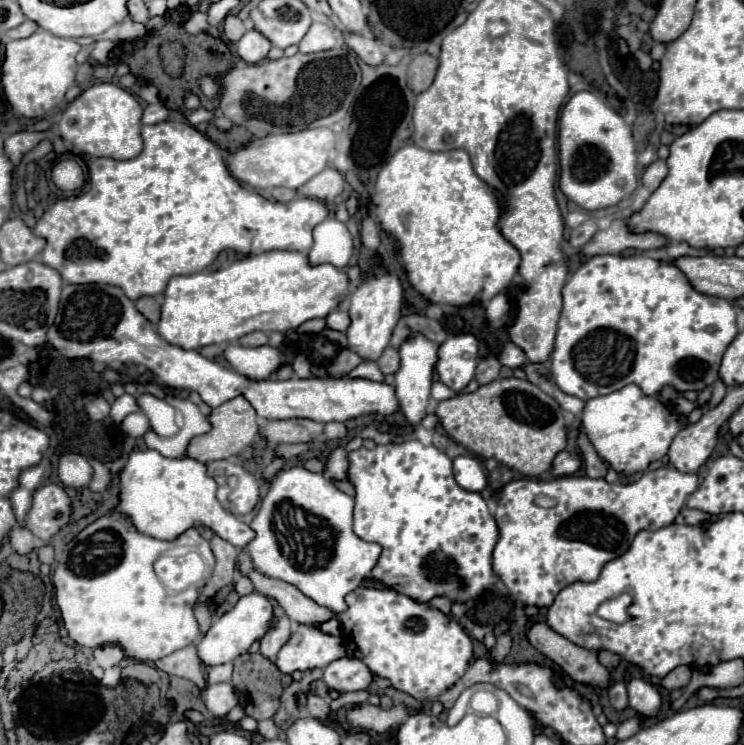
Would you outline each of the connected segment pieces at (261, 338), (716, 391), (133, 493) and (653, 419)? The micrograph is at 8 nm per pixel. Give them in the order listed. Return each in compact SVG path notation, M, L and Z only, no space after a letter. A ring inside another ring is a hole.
M252 331L252 333L244 335L238 343L244 345L244 347L260 347L260 345L268 345L268 335L266 335L264 331Z
M718 377L718 379L716 379L716 383L714 383L714 387L712 387L712 399L710 399L710 407L718 405L718 403L722 401L722 397L726 395L726 391L728 391L728 387L726 387L726 385L724 385L724 381Z
M132 451L128 463L120 471L120 505L118 511L128 515L130 521L144 535L156 539L176 539L182 531L196 525L210 527L216 535L236 547L246 547L254 539L254 529L240 517L224 511L216 499L216 483L206 475L204 463L194 459L168 459L158 451Z
M626 385L620 391L586 401L582 425L598 455L606 459L620 475L632 475L646 471L648 463L662 459L668 453L678 427L686 425L686 421L682 419L680 423L678 415L664 407L656 397L642 395L638 385Z

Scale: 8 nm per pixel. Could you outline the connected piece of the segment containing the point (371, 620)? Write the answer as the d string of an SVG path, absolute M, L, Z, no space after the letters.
M358 587L346 595L348 609L338 615L342 641L346 643L348 657L356 657L368 665L372 673L388 679L398 691L404 691L416 699L436 699L442 691L450 689L468 669L472 661L472 639L458 625L456 619L432 609L424 603L414 603L410 597L392 589L366 589Z

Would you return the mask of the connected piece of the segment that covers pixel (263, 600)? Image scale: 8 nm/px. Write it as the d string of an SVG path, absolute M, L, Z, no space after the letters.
M250 593L250 595L240 597L240 601L234 605L234 609L224 613L220 619L212 621L210 629L194 643L196 653L200 657L200 663L206 665L206 667L214 667L214 665L234 661L240 653L248 651L250 645L270 629L272 621L274 621L272 603L270 603L270 599L266 595Z

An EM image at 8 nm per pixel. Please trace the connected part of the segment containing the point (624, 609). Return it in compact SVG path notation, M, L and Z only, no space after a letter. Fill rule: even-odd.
M622 593L614 599L608 599L604 601L600 607L598 607L598 615L606 621L612 621L612 623L624 623L628 619L628 607L632 605L632 597Z

